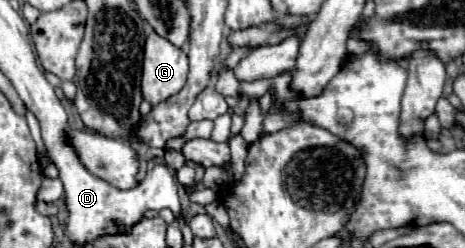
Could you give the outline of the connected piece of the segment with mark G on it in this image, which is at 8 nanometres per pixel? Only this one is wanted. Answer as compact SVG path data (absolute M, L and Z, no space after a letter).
M151 32L145 40L145 60L141 78L143 98L151 106L157 106L159 102L177 94L185 86L187 72L187 54L181 52L177 46L169 44L165 38Z

